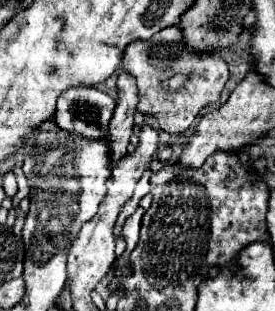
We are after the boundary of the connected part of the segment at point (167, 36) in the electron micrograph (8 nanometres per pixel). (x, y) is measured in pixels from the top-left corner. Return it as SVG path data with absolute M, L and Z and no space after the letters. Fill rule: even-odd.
M179 25L167 27L147 41L131 43L123 55L123 69L137 81L137 111L143 115L153 115L159 121L159 129L167 133L187 131L201 113L201 109L219 101L219 95L229 79L225 59L219 53L197 53L191 47L187 47ZM177 73L183 73L187 81L177 91L165 89L161 83Z

